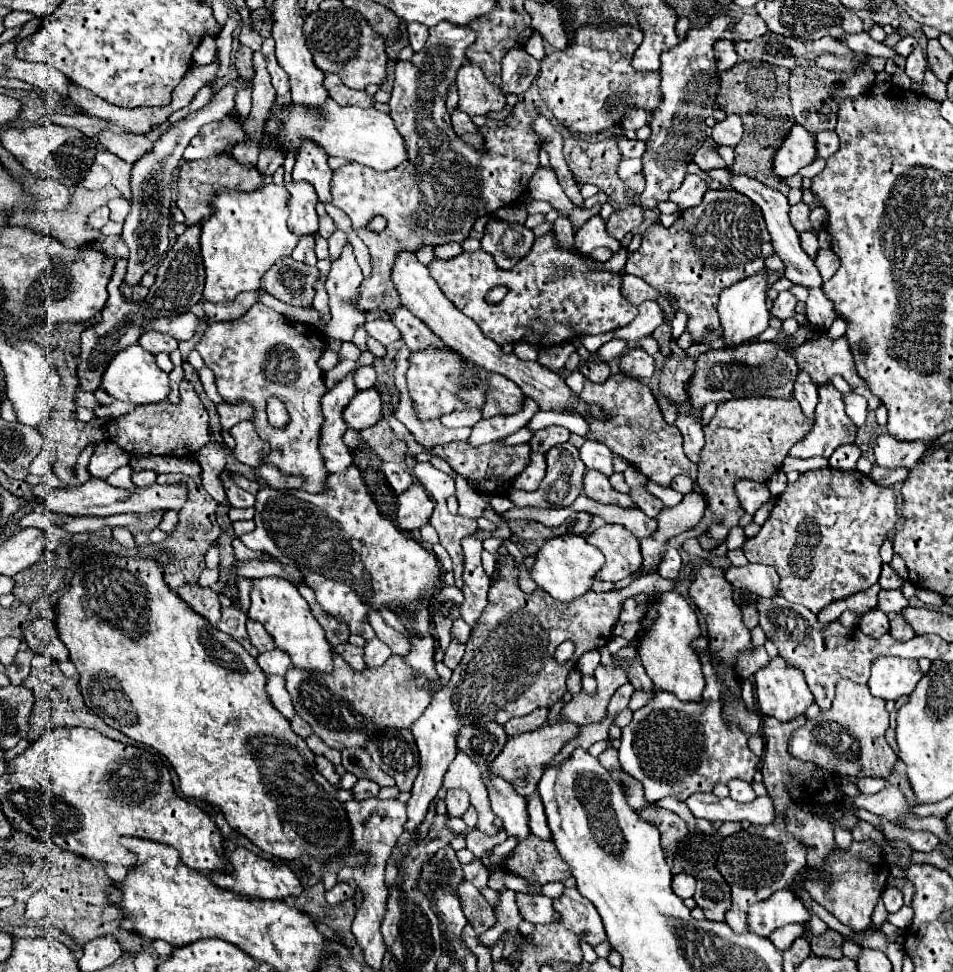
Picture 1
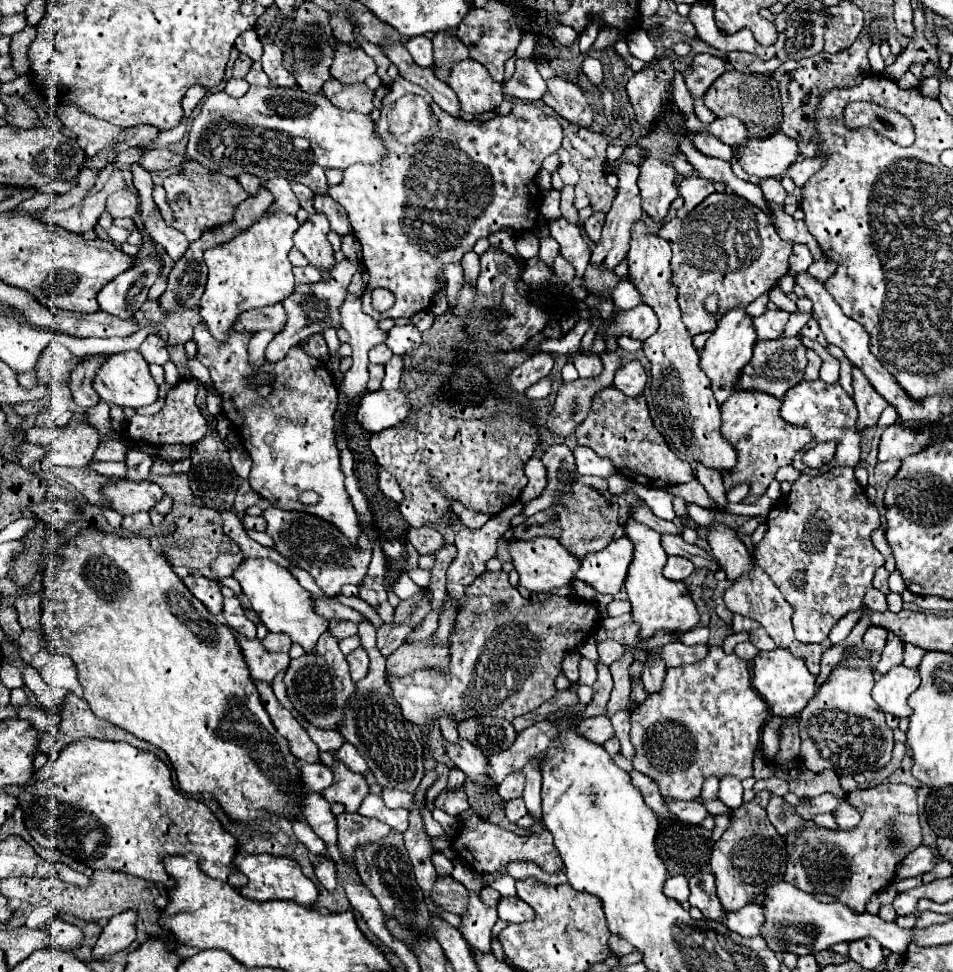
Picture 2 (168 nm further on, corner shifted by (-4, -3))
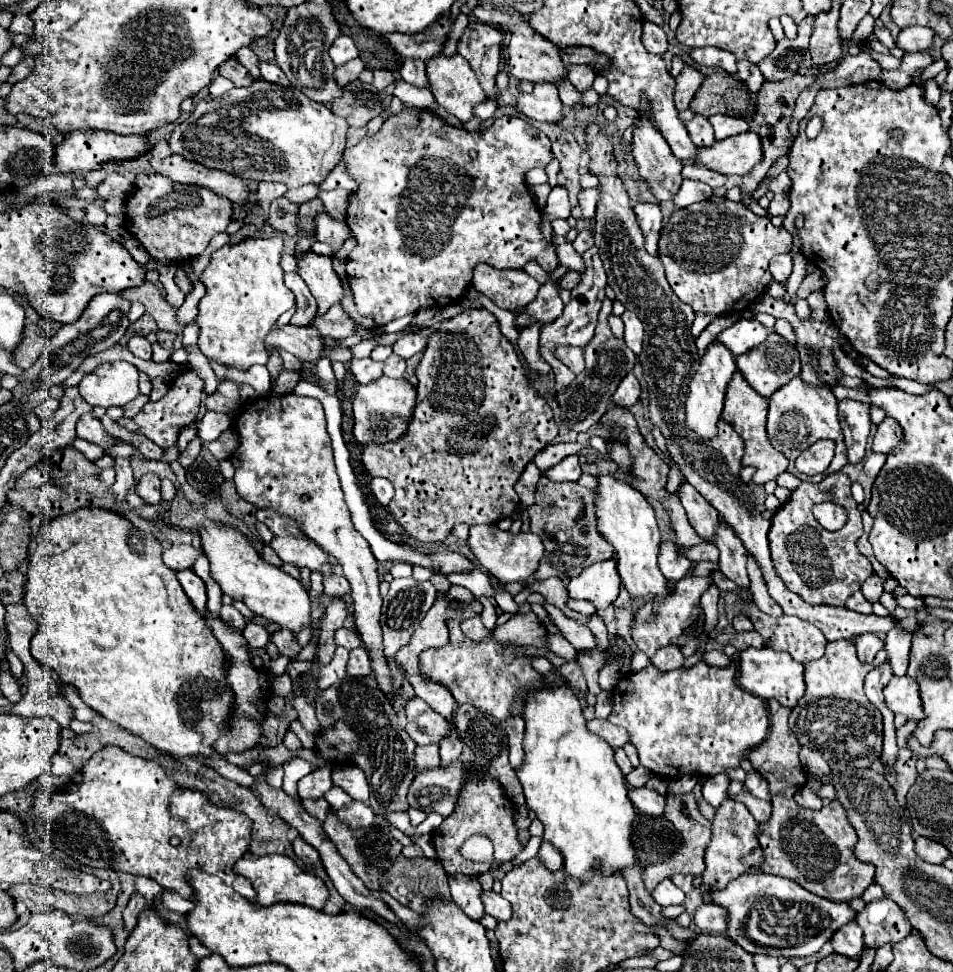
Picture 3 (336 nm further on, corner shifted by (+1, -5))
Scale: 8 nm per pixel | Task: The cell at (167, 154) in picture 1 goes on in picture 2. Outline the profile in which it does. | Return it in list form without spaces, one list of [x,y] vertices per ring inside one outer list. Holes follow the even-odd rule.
[[[137,258],[133,268],[119,274],[113,282],[101,288],[101,292],[97,294],[99,312],[111,314],[121,320],[133,318],[147,300],[147,292],[155,284],[159,270],[161,262],[155,262],[153,258]]]

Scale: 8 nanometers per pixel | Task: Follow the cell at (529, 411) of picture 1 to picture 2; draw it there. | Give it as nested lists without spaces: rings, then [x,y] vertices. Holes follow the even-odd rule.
[[[549,376],[541,378],[537,384],[533,384],[533,386],[529,386],[529,388],[527,388],[527,396],[529,396],[531,400],[547,398],[549,394],[551,394],[551,378],[549,378]]]

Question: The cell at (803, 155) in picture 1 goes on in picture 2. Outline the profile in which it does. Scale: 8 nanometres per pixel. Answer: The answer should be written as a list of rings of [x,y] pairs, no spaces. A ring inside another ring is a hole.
[[[781,132],[767,138],[753,138],[739,146],[735,158],[747,174],[759,178],[783,176],[787,168],[799,160],[797,142]]]

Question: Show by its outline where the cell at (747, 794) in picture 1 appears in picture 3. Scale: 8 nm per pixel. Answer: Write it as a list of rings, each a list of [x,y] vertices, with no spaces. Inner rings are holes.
[[[716,774],[716,776],[710,776],[706,780],[706,784],[702,786],[702,794],[704,794],[704,800],[708,804],[712,804],[714,808],[722,806],[722,802],[728,800],[728,786],[730,786],[730,778],[728,774]]]

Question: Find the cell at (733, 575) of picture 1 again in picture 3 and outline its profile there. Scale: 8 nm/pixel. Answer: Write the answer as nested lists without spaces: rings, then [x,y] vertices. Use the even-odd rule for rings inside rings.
[[[690,484],[680,486],[680,502],[684,504],[688,520],[696,530],[696,534],[704,538],[704,542],[714,544],[716,526],[720,524],[718,510],[706,498],[702,498],[702,494]]]

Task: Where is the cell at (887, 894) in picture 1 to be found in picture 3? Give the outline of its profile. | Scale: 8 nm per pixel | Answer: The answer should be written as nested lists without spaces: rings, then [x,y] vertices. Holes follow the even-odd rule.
[[[888,898],[866,904],[866,908],[858,912],[856,922],[864,930],[866,948],[874,944],[882,946],[886,942],[900,942],[912,930],[904,910]]]

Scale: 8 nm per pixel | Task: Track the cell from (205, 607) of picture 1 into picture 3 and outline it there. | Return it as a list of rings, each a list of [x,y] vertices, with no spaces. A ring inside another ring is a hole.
[[[182,570],[176,572],[176,578],[180,580],[186,596],[190,598],[190,602],[194,604],[194,608],[204,614],[206,612],[206,590],[204,590],[204,582],[200,582],[200,578],[196,578],[196,574],[192,570]]]

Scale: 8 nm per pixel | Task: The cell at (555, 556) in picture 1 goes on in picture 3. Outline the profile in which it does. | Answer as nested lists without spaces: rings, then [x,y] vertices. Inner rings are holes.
[[[472,526],[470,528],[470,548],[476,554],[478,562],[490,572],[494,574],[500,582],[504,580],[504,584],[508,582],[528,582],[530,576],[538,570],[540,560],[544,556],[544,546],[540,542],[540,536],[532,534],[532,532],[520,532],[520,534],[510,534],[510,532],[502,532],[498,526]]]

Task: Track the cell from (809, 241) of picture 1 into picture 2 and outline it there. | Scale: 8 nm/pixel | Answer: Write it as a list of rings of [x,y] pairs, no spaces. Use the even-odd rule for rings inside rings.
[[[793,244],[793,254],[789,256],[789,274],[805,272],[811,266],[813,258],[809,254],[809,248],[805,244]]]

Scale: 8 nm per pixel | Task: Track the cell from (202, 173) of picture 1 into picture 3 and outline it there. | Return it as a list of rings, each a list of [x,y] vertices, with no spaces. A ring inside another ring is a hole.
[[[138,174],[136,194],[128,198],[126,228],[144,244],[152,258],[188,262],[206,250],[214,234],[228,228],[230,214],[232,202],[208,188],[180,184],[160,174]]]

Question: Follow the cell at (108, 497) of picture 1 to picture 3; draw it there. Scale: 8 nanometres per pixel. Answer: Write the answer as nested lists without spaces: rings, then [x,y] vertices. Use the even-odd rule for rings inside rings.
[[[154,474],[142,476],[136,484],[136,494],[146,504],[158,504],[160,502],[160,478],[156,478]]]

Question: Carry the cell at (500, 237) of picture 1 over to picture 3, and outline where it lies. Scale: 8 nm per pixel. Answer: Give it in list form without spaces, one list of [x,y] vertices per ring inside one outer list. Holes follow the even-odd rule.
[[[466,308],[464,312],[460,312],[458,316],[444,320],[440,324],[440,328],[428,338],[428,346],[424,350],[424,356],[416,368],[416,376],[418,376],[418,398],[416,398],[416,408],[408,420],[408,428],[404,432],[402,438],[398,438],[396,442],[384,442],[384,444],[366,444],[364,446],[364,454],[362,454],[362,462],[364,468],[368,470],[370,476],[384,476],[394,484],[394,498],[388,504],[390,512],[394,514],[396,522],[416,540],[420,542],[440,542],[446,540],[446,536],[452,532],[452,528],[460,522],[466,524],[496,524],[502,518],[512,516],[514,508],[518,506],[518,494],[514,490],[514,484],[518,482],[522,470],[526,468],[526,464],[538,454],[538,450],[542,450],[544,446],[552,444],[552,440],[558,436],[558,426],[554,424],[552,418],[552,408],[548,406],[548,402],[544,398],[538,396],[538,392],[534,390],[532,384],[526,382],[524,376],[524,368],[518,360],[518,354],[514,350],[514,346],[510,344],[510,340],[500,332],[500,322],[496,320],[494,314],[490,314],[484,308]]]

